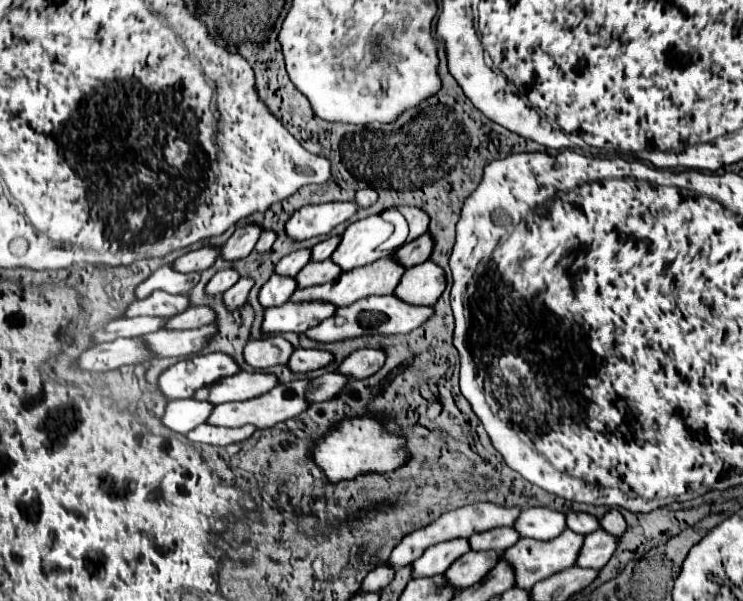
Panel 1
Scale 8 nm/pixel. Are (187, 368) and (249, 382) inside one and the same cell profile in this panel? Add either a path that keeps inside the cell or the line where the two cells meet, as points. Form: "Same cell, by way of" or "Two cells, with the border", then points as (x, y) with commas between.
Two cells, with the border (194, 396), (194, 394), (198, 390), (201, 390), (201, 387), (217, 382), (219, 379), (235, 375), (235, 373), (238, 373), (240, 370)

